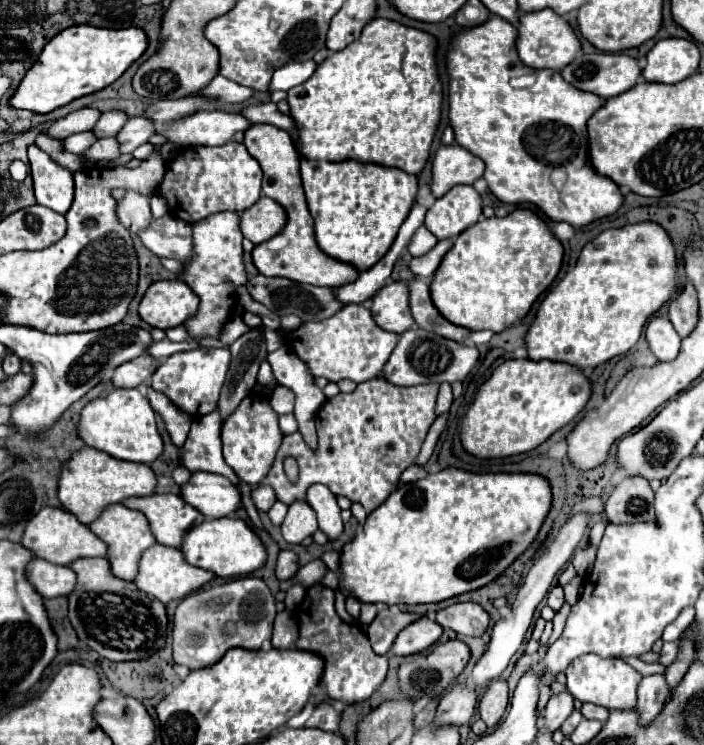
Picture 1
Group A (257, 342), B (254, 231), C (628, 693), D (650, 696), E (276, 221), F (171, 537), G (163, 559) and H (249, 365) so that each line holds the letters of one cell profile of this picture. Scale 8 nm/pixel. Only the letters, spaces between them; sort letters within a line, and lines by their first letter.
A H
B E
C
D
F
G

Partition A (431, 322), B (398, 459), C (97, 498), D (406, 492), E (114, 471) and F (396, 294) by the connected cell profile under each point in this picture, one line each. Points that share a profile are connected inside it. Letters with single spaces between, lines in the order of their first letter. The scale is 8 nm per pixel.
A
B
C E
D
F

